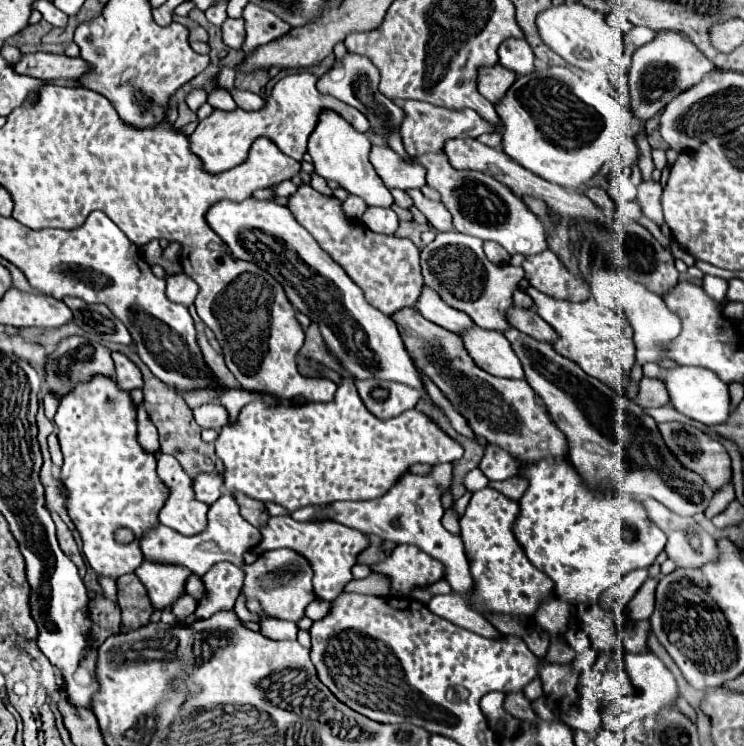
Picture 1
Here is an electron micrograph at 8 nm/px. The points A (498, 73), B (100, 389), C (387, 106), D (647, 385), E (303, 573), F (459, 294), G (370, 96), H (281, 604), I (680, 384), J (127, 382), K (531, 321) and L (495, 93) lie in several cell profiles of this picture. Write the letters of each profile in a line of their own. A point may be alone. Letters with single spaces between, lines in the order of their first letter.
A L
B
C G
D
E H
F
I
J
K

